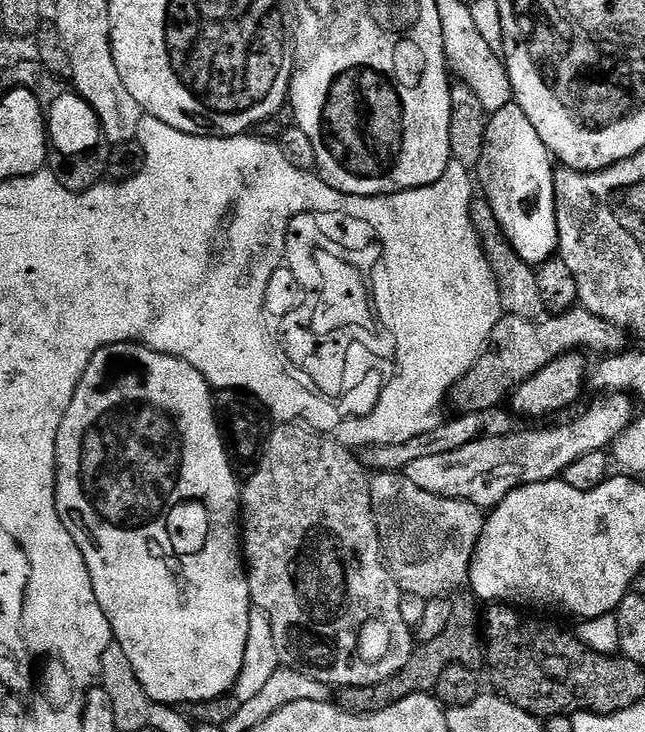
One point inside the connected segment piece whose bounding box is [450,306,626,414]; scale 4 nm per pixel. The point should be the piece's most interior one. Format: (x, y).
(517, 348)

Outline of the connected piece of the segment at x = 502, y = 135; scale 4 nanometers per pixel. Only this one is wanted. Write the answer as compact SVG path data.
M515 102L502 106L502 110L491 113L484 126L484 145L478 165L478 188L483 199L487 200L500 229L512 244L512 248L527 264L541 266L557 255L556 246L556 194L554 191L553 157L548 148L538 138L538 130L526 118L524 111Z

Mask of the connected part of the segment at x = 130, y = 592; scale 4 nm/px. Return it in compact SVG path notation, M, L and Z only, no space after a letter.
M112 344L108 348L99 348L94 354L94 358L90 358L86 370L80 375L80 380L76 384L74 398L67 410L64 411L64 417L56 435L56 509L58 510L58 518L62 522L62 526L66 526L66 534L70 534L70 538L74 538L74 542L82 554L86 570L90 574L90 582L94 588L98 606L106 614L106 618L112 627L112 638L115 647L122 654L126 654L126 658L129 659L130 666L133 667L133 672L137 676L142 690L147 694L152 704L187 706L202 703L204 700L217 699L219 696L229 695L235 689L236 679L242 670L242 662L246 654L248 623L252 617L254 605L252 603L252 595L250 594L250 586L248 585L248 573L242 555L242 540L238 535L238 505L242 488L238 480L236 484L236 476L232 473L232 467L234 467L233 461L230 459L228 451L224 449L224 443L216 425L213 389L204 381L202 374L198 374L198 370L194 370L194 366L190 366L190 362L167 356L161 352L155 352L152 348L144 347L143 344Z

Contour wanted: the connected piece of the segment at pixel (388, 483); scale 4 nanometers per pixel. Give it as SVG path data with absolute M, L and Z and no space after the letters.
M394 472L375 473L371 477L368 493L372 499L372 517L380 543L380 557L384 559L388 573L400 587L401 593L432 602L435 601L435 596L444 596L452 591L455 593L460 590L455 588L465 587L472 554L476 550L486 519L481 508L465 500L426 494L426 490L418 490L418 486Z

